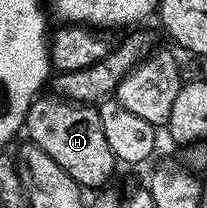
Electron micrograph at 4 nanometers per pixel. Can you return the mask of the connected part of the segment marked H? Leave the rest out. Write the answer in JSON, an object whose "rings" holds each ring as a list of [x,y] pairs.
{"rings":[[[39,94],[34,97],[32,106],[28,110],[26,115],[26,126],[24,129],[25,135],[27,136],[29,143],[40,146],[40,150],[44,150],[44,154],[48,154],[48,158],[52,158],[52,162],[56,162],[56,166],[60,166],[60,170],[64,170],[64,174],[68,174],[68,178],[72,178],[76,183],[81,184],[83,189],[90,190],[90,188],[101,189],[103,186],[101,184],[106,184],[110,180],[110,175],[114,172],[114,167],[116,167],[116,161],[114,155],[112,154],[112,146],[108,146],[108,138],[104,134],[104,125],[100,123],[100,114],[98,113],[97,107],[94,106],[75,106],[70,103],[69,100],[64,100],[61,98],[55,98],[50,94]]]}

